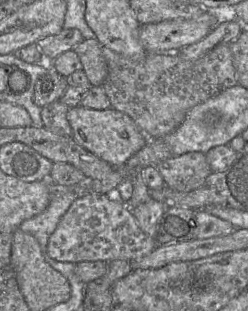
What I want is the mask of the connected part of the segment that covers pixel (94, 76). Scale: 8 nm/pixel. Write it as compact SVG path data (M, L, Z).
M84 39L73 51L78 55L82 71L91 86L102 86L107 78L108 67L102 54L102 45L95 39Z

